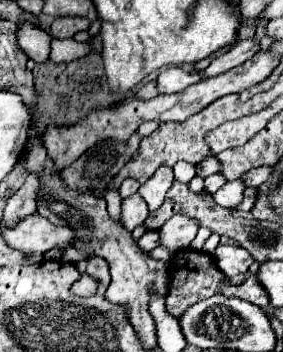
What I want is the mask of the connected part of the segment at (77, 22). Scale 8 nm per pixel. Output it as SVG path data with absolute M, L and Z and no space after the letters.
M64 16L64 18L56 18L50 26L50 36L52 38L72 38L76 32L80 30L88 30L90 28L90 20L82 18L82 16Z

